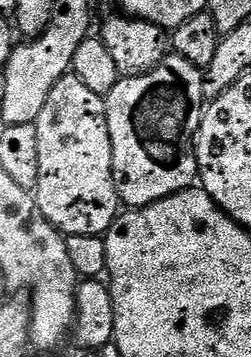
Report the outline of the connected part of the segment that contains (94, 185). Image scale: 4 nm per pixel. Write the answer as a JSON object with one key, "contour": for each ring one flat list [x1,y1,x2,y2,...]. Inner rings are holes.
{"contour":[[71,72,64,75,34,123,38,132,38,184,34,197,42,216,67,236,103,236,122,210,112,175,108,110,101,95,90,92]]}

